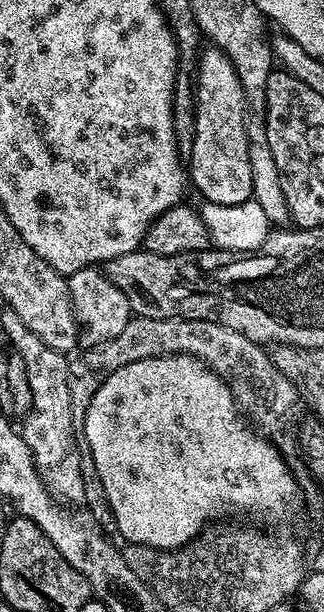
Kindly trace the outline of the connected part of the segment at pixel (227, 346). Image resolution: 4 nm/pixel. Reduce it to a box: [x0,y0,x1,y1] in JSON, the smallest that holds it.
[67,314,301,457]

